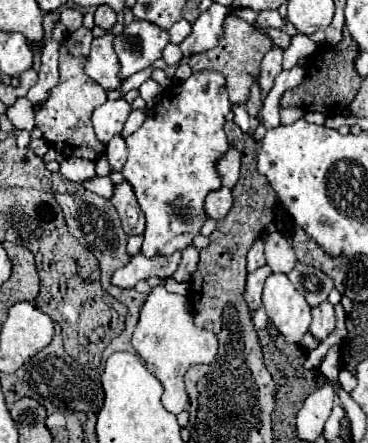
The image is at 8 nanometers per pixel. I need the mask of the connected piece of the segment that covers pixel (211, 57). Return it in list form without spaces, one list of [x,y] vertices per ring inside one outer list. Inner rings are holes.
[[[227,16],[225,20],[225,34],[219,38],[219,44],[213,50],[201,52],[201,54],[193,54],[189,58],[189,66],[193,72],[201,72],[201,70],[219,70],[225,74],[227,78],[227,92],[229,92],[229,100],[233,104],[245,104],[249,98],[249,88],[251,84],[257,80],[259,76],[259,64],[263,60],[263,56],[273,48],[273,40],[259,32],[255,26],[247,24],[243,18],[239,16]]]

